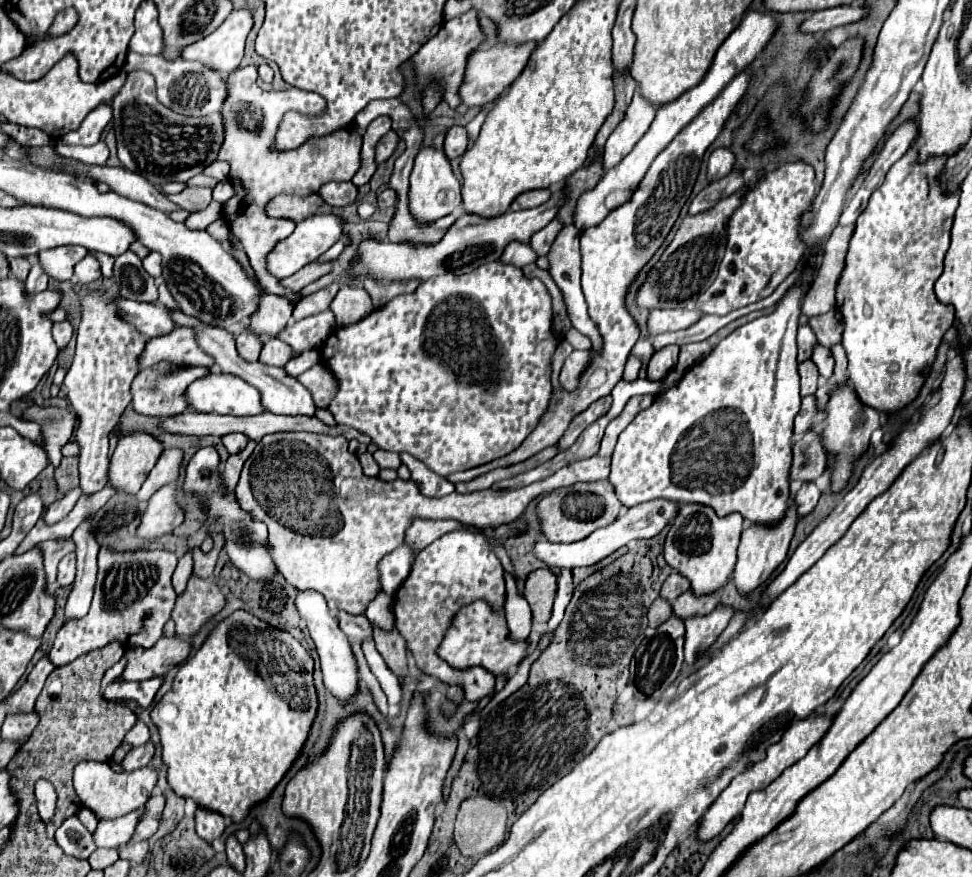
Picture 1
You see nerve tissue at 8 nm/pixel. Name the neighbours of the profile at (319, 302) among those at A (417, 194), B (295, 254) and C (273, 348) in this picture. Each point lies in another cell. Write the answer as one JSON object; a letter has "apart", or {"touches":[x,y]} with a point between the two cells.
{"A":"apart","B":"apart","C":"apart"}

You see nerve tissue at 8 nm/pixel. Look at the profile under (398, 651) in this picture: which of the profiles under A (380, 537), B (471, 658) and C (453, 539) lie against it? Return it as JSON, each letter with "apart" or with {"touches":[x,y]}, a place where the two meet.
{"A":"apart","B":"apart","C":{"touches":[404,641]}}

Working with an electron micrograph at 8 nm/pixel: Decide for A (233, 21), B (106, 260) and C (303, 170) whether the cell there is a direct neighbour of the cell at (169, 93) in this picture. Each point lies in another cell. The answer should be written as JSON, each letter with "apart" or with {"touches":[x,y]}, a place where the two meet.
{"A":{"touches":[200,62]},"B":"apart","C":{"touches":[227,95]}}

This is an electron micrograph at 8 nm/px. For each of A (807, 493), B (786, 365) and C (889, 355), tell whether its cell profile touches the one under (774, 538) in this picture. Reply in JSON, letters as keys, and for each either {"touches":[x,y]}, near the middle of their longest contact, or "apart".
{"A":{"touches":[795,506]},"B":{"touches":[776,522]},"C":"apart"}

